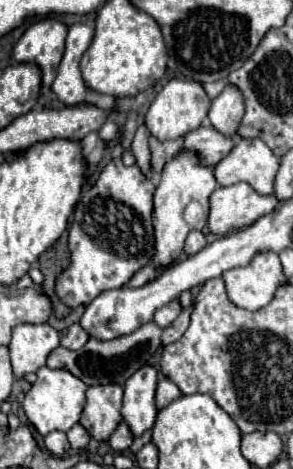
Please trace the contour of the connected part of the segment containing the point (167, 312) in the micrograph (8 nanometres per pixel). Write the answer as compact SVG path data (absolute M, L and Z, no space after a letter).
M171 301L171 303L167 303L165 307L161 307L161 309L157 309L155 311L155 323L159 325L159 327L169 327L171 323L173 323L173 319L181 313L181 303L179 301Z

